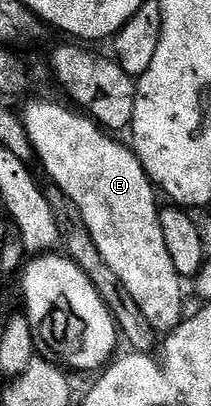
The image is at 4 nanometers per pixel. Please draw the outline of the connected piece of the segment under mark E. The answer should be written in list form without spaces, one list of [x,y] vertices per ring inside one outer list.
[[[50,98],[28,102],[22,111],[26,132],[32,141],[35,157],[44,165],[49,174],[51,185],[61,190],[74,202],[81,212],[82,220],[97,245],[98,252],[110,266],[111,271],[122,280],[123,287],[134,296],[135,303],[144,316],[158,332],[171,332],[180,325],[185,317],[184,290],[180,273],[170,261],[170,252],[166,249],[166,239],[162,237],[160,223],[161,207],[156,206],[157,191],[148,178],[144,166],[136,154],[127,145],[115,142],[111,133],[97,126],[87,114],[79,112],[71,105],[63,106]]]

